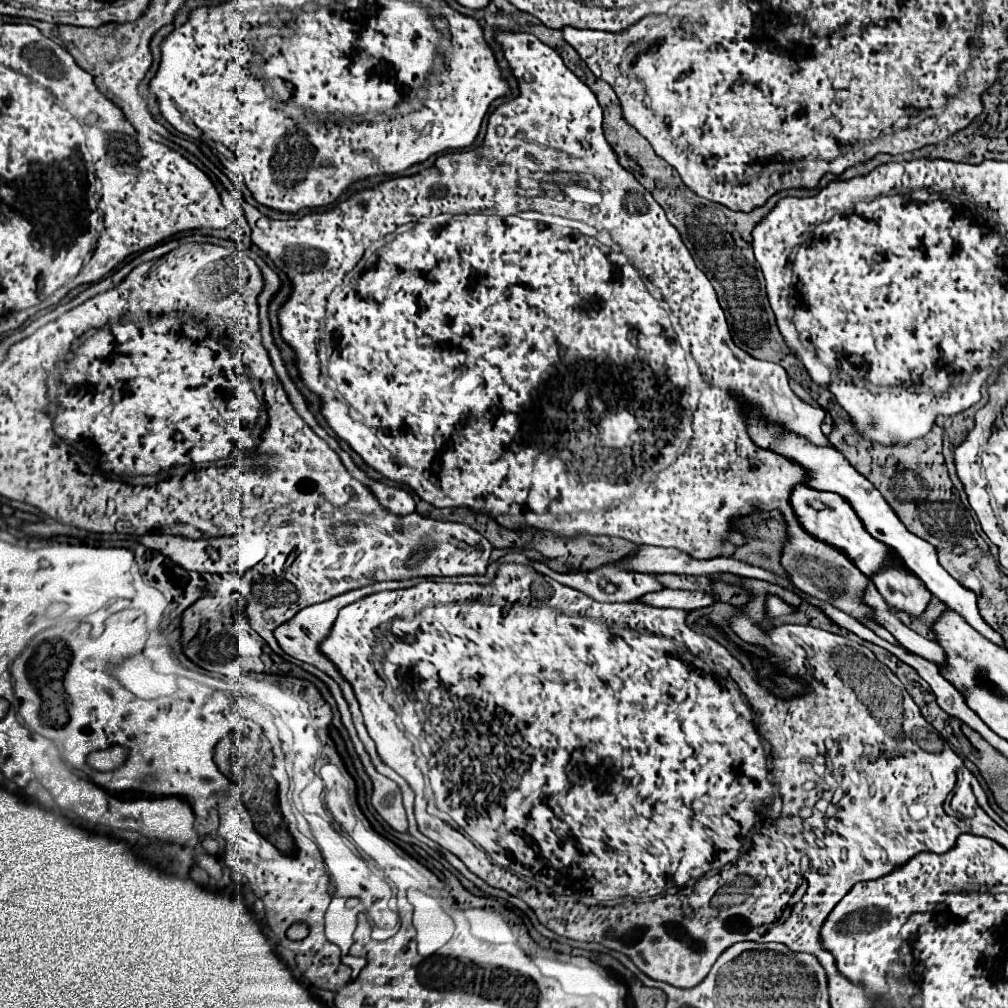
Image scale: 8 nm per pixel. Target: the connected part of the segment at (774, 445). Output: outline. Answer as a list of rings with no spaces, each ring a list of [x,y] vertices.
[[[757,417],[749,419],[749,433],[751,439],[759,445],[759,447],[767,447],[773,449],[781,455],[787,455],[791,461],[797,461],[799,465],[803,465],[807,469],[809,481],[807,485],[817,489],[817,491],[831,491],[841,495],[843,499],[847,499],[853,509],[857,511],[859,519],[863,519],[863,525],[867,527],[867,531],[871,535],[875,535],[875,539],[887,543],[901,559],[903,563],[915,571],[915,575],[919,575],[919,579],[923,579],[923,583],[927,585],[927,589],[941,599],[947,607],[951,607],[951,611],[963,615],[963,619],[967,619],[967,623],[971,623],[971,627],[975,627],[975,631],[979,631],[983,637],[991,639],[991,643],[1005,647],[1005,639],[999,635],[999,631],[995,631],[991,625],[987,625],[987,621],[979,615],[979,607],[977,607],[977,597],[971,589],[959,585],[937,561],[937,551],[935,547],[931,547],[931,543],[911,535],[911,531],[907,531],[907,527],[903,527],[901,519],[895,515],[895,511],[891,509],[891,505],[883,499],[883,495],[879,495],[879,491],[861,475],[857,473],[851,463],[833,447],[815,447],[811,443],[807,443],[805,439],[799,439],[799,435],[789,435],[785,429],[781,429],[779,425],[773,423],[765,423]]]

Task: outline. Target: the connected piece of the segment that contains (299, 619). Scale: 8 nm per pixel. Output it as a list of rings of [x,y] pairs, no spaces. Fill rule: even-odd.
[[[385,581],[385,583],[373,583],[373,585],[367,585],[367,587],[361,587],[361,589],[353,589],[353,591],[347,591],[347,593],[343,593],[343,595],[337,595],[337,597],[333,597],[333,599],[329,599],[329,601],[323,601],[323,603],[315,603],[315,605],[309,605],[309,607],[305,607],[303,611],[299,611],[299,615],[295,615],[293,619],[289,619],[287,623],[283,623],[277,631],[275,631],[275,637],[277,637],[277,641],[279,641],[279,645],[283,647],[283,651],[287,653],[287,655],[291,655],[291,657],[295,657],[295,659],[299,659],[299,661],[305,661],[305,663],[311,663],[311,665],[315,665],[317,669],[321,669],[321,671],[325,671],[327,675],[331,675],[339,685],[341,685],[341,689],[343,689],[343,695],[345,695],[345,699],[347,699],[347,703],[349,703],[349,709],[351,709],[351,715],[353,715],[353,723],[355,723],[355,729],[357,729],[357,735],[359,735],[359,739],[363,741],[363,745],[365,745],[365,749],[367,749],[367,753],[371,755],[371,759],[373,759],[373,765],[375,765],[375,769],[381,773],[381,775],[385,775],[385,777],[389,777],[389,779],[393,779],[395,783],[399,783],[401,781],[401,777],[395,773],[395,771],[391,771],[389,767],[385,767],[385,763],[379,759],[379,753],[375,751],[375,743],[373,743],[373,739],[369,737],[369,733],[365,733],[365,723],[363,723],[363,713],[359,711],[359,701],[355,699],[355,693],[351,691],[351,683],[347,683],[347,679],[343,679],[343,675],[339,675],[339,669],[319,651],[319,643],[323,643],[323,639],[327,639],[327,635],[331,633],[331,625],[335,623],[335,619],[337,619],[337,615],[339,615],[339,611],[345,607],[345,605],[351,605],[353,601],[357,601],[357,599],[363,599],[363,597],[367,597],[367,595],[373,595],[373,593],[379,593],[379,591],[387,591],[387,589],[401,589],[401,587],[407,587],[407,581]]]

